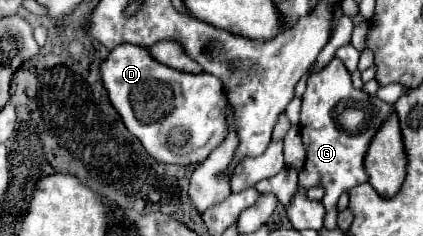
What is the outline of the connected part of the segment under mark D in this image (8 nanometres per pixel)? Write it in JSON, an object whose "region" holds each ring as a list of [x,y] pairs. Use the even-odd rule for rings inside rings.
{"region":[[[122,43],[100,63],[102,85],[126,129],[140,139],[160,163],[202,163],[228,135],[226,95],[222,81],[210,73],[182,73],[154,61],[148,49]]]}

